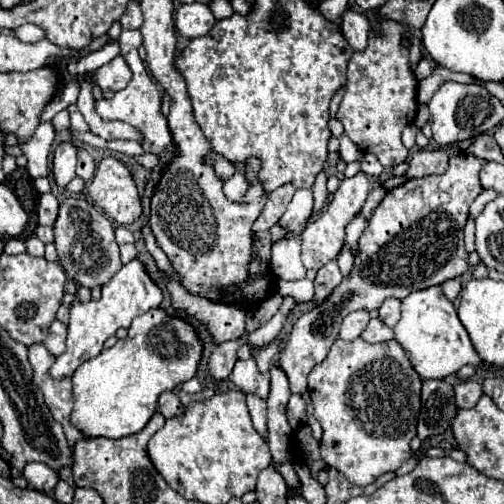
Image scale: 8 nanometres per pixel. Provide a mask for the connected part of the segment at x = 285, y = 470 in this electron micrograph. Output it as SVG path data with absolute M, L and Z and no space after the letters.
M289 463L289 465L281 465L281 467L277 467L277 469L279 469L279 473L283 475L283 479L285 479L285 483L287 483L289 487L299 487L299 479L297 479L291 463Z

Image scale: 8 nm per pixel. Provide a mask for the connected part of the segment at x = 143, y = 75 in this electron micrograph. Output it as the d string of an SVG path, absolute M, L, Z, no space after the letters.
M123 31L119 37L119 49L121 49L121 57L127 61L133 77L127 83L127 87L123 91L117 91L113 95L113 99L101 99L95 103L95 111L99 113L99 117L105 119L119 119L123 123L133 125L137 131L141 131L143 141L141 147L145 153L161 153L163 149L173 151L173 141L171 141L171 133L167 129L167 119L161 113L161 93L159 93L159 85L151 79L151 75L147 73L145 63L139 59L139 45L141 45L141 33L139 31Z

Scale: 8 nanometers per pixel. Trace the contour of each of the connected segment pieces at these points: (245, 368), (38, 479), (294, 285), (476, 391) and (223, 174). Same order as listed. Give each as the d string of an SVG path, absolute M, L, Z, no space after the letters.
M249 357L247 361L237 361L229 379L243 393L253 393L253 395L259 395L263 399L269 397L269 375L261 375L257 371L257 365L255 365L253 357Z
M27 463L23 475L29 481L29 487L37 487L43 493L51 493L59 481L57 473L51 471L45 463Z
M279 279L277 281L277 293L283 297L291 295L297 301L311 301L315 295L315 287L313 287L313 281L309 281L309 279L299 279L299 281Z
M469 379L469 381L461 381L455 385L455 401L457 401L457 407L475 407L477 401L481 399L483 395L483 389L477 381Z
M211 155L209 159L207 159L213 167L215 167L215 171L217 171L217 175L221 177L221 179L229 179L235 171L233 171L233 165L231 165L231 161L227 161L223 155Z

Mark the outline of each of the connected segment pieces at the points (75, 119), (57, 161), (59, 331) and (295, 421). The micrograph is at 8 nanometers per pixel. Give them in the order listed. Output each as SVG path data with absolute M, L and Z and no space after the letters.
M69 105L67 111L69 111L69 115L71 115L71 129L77 129L77 131L89 131L89 127L87 127L87 123L85 123L81 111L79 111L75 105Z
M65 141L55 149L53 157L53 175L57 187L67 187L67 183L75 177L75 167L77 167L77 147L75 143Z
M55 319L53 325L49 327L47 337L43 339L43 345L57 357L65 351L65 339L67 339L67 325Z
M291 395L289 405L287 405L287 417L289 425L293 429L301 427L301 423L307 423L307 413L305 413L305 401L299 395Z

